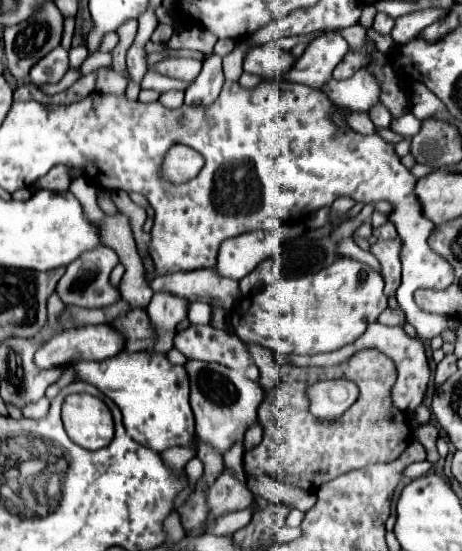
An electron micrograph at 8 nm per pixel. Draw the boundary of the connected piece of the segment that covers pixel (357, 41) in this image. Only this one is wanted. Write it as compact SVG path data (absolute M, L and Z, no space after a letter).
M354 25L354 27L348 27L348 29L342 29L340 33L342 33L342 37L348 39L350 47L360 47L360 45L366 41L366 29L362 29L360 25Z

